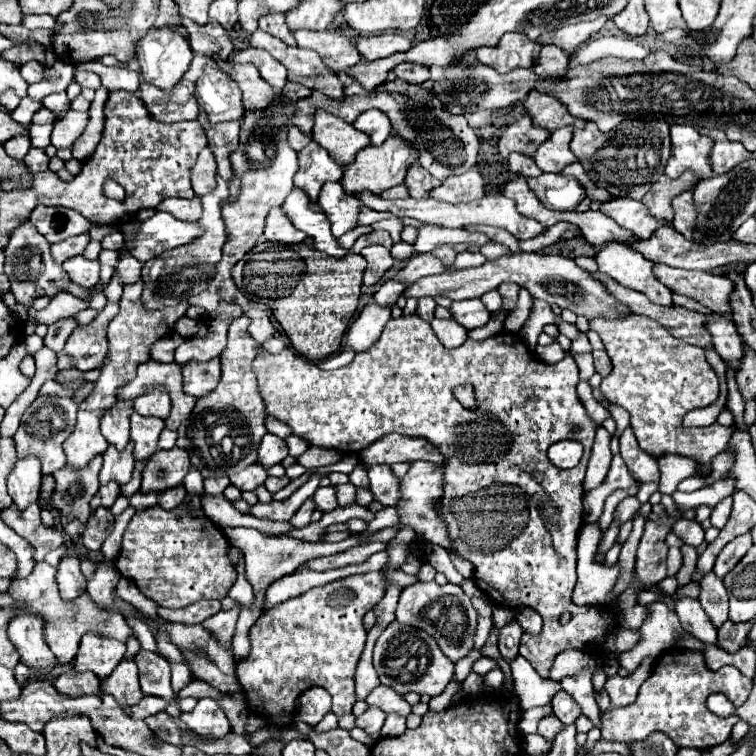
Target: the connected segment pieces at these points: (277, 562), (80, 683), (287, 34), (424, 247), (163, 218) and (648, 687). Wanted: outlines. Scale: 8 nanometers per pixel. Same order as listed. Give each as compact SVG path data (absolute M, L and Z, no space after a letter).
M225 527L223 533L225 533L225 537L229 539L229 543L233 547L241 549L241 553L245 557L245 575L247 575L247 581L253 585L253 595L255 595L253 605L251 607L243 607L241 613L239 613L239 619L237 619L237 629L235 629L235 635L233 635L233 655L235 655L237 661L245 659L249 655L249 651L251 651L247 635L249 635L249 629L253 627L253 623L261 617L263 607L265 607L265 591L275 579L293 573L297 567L301 567L309 559L317 559L317 557L325 557L325 555L335 555L335 553L347 551L347 549L359 545L359 539L363 539L363 533L361 533L361 535L351 535L345 541L337 541L337 543L331 543L331 541L307 543L307 541L291 539L291 537L285 537L285 535L261 533L257 529L247 529L247 527Z
M63 673L55 677L53 685L61 695L67 697L77 697L77 695L101 695L100 683L98 677L91 673Z
M275 13L275 15L263 15L263 19L259 19L259 29L271 33L273 37L281 39L283 43L287 43L287 45L291 45L291 47L297 45L293 33L291 33L289 27L285 25L285 15L279 15L279 13Z
M425 225L419 229L419 237L417 243L413 245L417 253L425 253L425 251L433 251L439 245L457 245L457 243L465 243L465 245L485 245L491 239L479 231L465 231L465 229L445 229L439 225Z
M157 211L151 219L139 223L137 235L133 237L133 241L127 239L127 245L131 247L133 257L145 263L159 257L163 251L191 243L201 235L203 229L199 227L199 223L179 221L171 213Z
M667 651L655 666L641 685L635 703L603 712L601 737L607 741L635 743L643 741L653 731L663 731L677 743L677 747L695 747L701 751L727 741L739 717L717 717L707 709L705 701L711 693L723 693L733 705L739 707L747 701L753 689L753 679L741 675L739 669L731 665L721 667L719 671L711 671L703 661L701 651Z

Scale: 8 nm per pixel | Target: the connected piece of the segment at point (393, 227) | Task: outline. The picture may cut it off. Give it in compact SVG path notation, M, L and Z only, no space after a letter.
M392 217L390 219L381 220L377 223L371 225L373 230L384 229L389 232L392 237L393 243L401 241L401 232L404 228L404 225L401 223L401 220L397 217Z

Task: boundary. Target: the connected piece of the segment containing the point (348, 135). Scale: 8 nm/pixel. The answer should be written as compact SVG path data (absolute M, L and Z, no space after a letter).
M319 109L315 113L313 141L327 149L329 155L343 167L353 163L355 153L371 143L369 135L363 135L351 123L345 123L343 119L327 113L325 109Z

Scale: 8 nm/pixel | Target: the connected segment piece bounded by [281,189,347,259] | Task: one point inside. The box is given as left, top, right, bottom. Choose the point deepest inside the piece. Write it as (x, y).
(308, 217)

